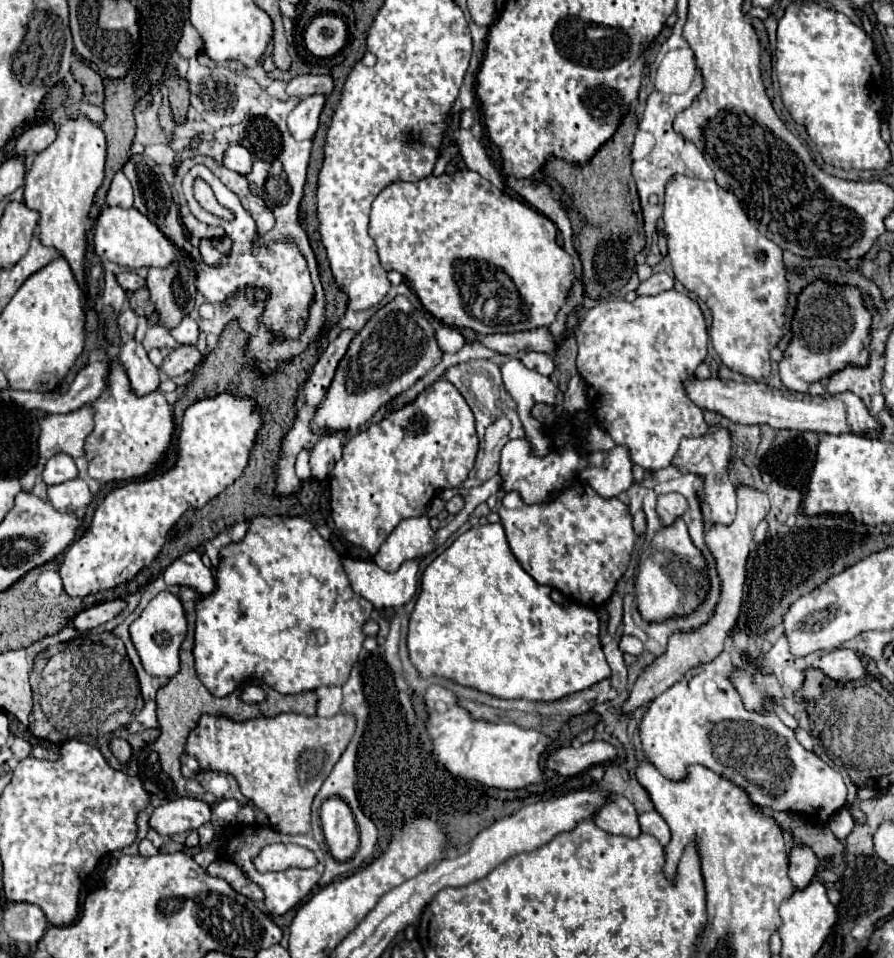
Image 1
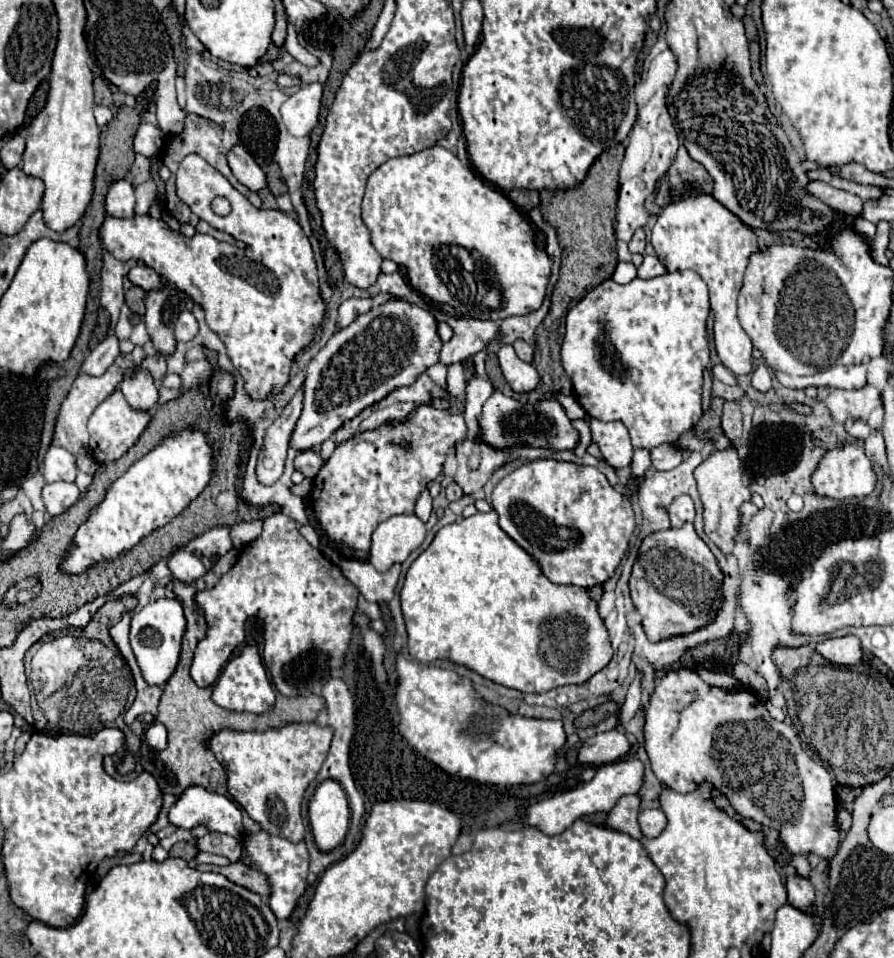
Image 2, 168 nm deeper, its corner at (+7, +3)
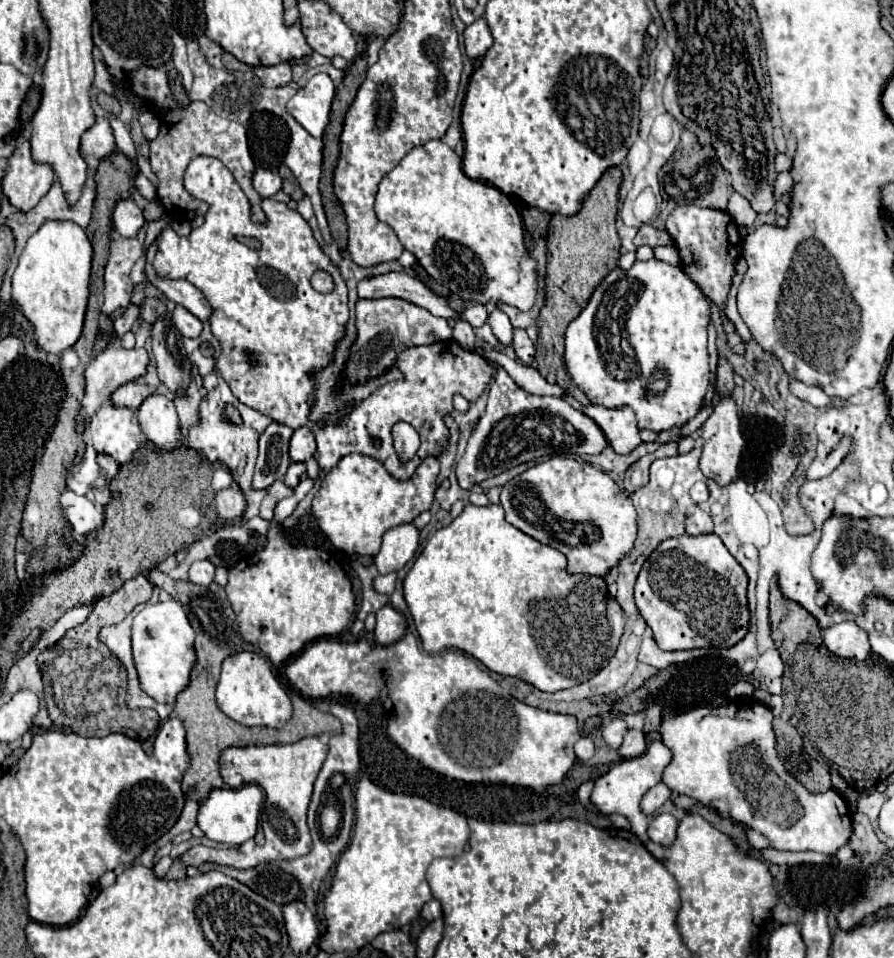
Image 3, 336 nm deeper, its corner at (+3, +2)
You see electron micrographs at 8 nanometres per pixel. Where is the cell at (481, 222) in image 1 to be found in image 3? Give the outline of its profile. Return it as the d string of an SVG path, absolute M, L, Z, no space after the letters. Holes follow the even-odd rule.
M429 141L413 149L401 163L381 181L375 199L375 213L389 223L399 241L411 251L425 271L443 281L443 285L471 303L507 303L521 311L529 311L537 295L537 263L523 245L523 221L511 199L497 187L473 181L463 173L461 157L443 141Z

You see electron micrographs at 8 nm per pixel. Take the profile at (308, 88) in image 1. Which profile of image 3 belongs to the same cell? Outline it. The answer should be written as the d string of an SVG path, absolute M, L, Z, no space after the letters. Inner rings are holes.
M281 63L273 67L253 67L253 73L261 79L263 87L281 87L291 83L291 65Z

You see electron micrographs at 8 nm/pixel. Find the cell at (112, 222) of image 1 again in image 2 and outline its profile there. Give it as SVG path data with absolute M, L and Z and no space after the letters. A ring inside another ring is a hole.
M197 154L187 156L177 170L177 196L205 220L209 226L231 234L235 240L243 242L245 248L229 246L227 242L219 242L207 234L195 234L193 238L183 236L181 232L173 232L165 222L151 218L149 214L135 214L133 218L115 218L105 216L99 238L105 250L109 250L117 260L143 260L149 268L153 268L163 280L175 284L183 294L187 294L193 302L201 304L207 312L207 324L215 330L227 346L227 354L239 374L245 378L245 390L253 398L267 398L271 392L281 392L281 388L289 380L289 364L293 356L303 350L315 334L315 328L323 320L325 306L319 294L317 268L313 260L313 250L303 234L301 226L285 216L279 210L255 210L251 202L239 194L225 176L221 176L213 166L209 166ZM215 196L225 196L231 202L231 214L221 218L211 210L211 202Z

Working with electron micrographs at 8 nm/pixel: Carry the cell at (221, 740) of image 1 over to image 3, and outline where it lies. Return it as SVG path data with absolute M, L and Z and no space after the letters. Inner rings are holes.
M305 737L291 745L263 745L263 747L229 747L221 753L221 777L237 789L247 783L255 783L265 791L265 803L261 811L261 827L265 831L263 847L237 847L237 849L215 849L195 845L181 855L181 861L189 867L201 863L231 865L235 869L251 869L265 861L281 861L303 857L311 851L311 835L307 827L307 807L313 793L313 783L327 757L327 745L319 737Z

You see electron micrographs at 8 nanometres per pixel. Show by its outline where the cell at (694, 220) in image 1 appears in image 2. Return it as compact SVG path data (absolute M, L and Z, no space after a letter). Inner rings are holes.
M691 182L687 190L697 190L693 196L685 196L669 202L661 208L657 224L653 226L651 244L669 272L693 270L697 272L707 288L713 310L713 342L721 362L735 374L749 374L753 370L753 342L741 328L737 318L737 298L741 280L749 258L759 252L759 240L753 228L743 224L731 210L727 210L713 194L695 188Z

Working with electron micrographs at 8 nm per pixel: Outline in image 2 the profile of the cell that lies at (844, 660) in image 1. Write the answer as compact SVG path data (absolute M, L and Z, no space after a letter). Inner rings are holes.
M843 636L843 638L829 638L819 642L815 648L825 660L835 666L857 666L861 662L861 644L857 636Z

